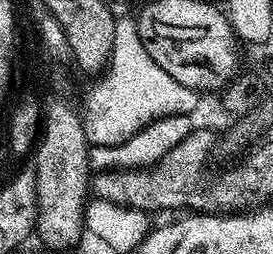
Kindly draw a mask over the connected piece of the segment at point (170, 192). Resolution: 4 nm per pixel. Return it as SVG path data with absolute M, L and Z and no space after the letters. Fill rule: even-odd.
M194 129L188 139L176 143L168 155L151 169L113 169L110 173L99 172L93 178L92 189L97 196L112 203L126 205L128 208L143 209L180 209L184 197L193 195L193 182L200 176L202 157L207 152L209 137L204 129Z

